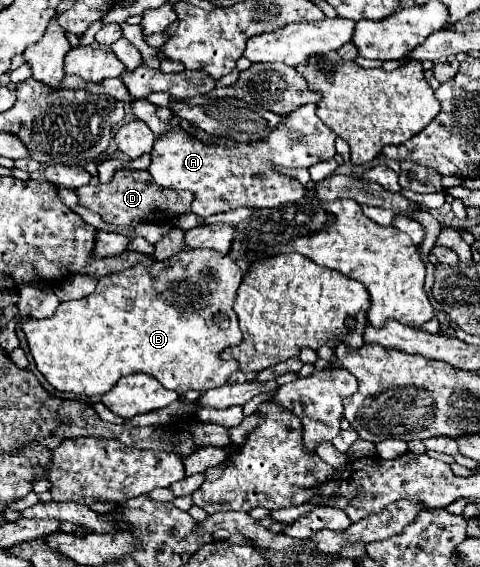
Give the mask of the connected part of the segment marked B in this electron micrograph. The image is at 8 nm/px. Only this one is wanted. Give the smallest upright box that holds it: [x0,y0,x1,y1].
[21,250,243,396]

